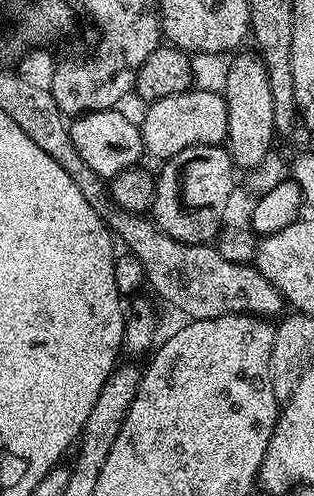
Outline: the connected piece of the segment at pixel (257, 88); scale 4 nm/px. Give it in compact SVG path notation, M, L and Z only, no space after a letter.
M259 55L240 56L231 61L226 88L222 93L228 111L228 138L226 147L232 155L232 163L237 169L251 170L260 165L273 151L272 140L277 139L274 126L274 98L270 95L270 78L266 78L266 66Z

